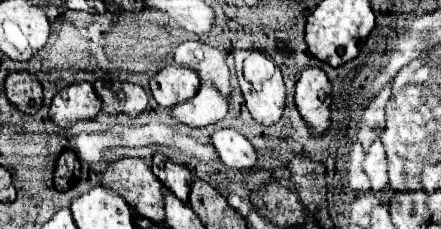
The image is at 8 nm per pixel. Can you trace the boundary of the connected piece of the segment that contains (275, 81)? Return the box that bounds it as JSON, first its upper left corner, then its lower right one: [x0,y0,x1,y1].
[234,50,286,124]

